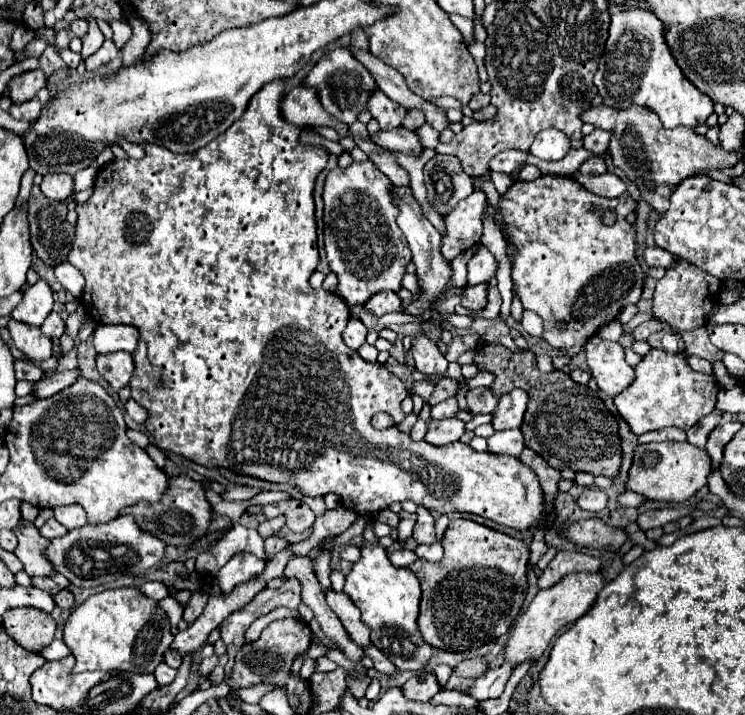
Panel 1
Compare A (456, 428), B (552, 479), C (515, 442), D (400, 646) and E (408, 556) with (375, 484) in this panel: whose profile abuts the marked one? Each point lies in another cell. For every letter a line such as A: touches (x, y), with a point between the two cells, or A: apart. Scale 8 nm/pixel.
A: touches (440, 446)
B: touches (538, 481)
C: touches (502, 454)
D: apart
E: apart

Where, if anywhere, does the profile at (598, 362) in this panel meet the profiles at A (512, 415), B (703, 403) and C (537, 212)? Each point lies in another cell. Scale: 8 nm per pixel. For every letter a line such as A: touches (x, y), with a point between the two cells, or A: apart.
A: apart
B: touches (629, 384)
C: touches (587, 339)

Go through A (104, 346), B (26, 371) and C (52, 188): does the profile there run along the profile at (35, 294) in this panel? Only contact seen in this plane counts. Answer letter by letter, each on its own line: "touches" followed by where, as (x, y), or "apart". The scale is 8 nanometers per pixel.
A: apart
B: apart
C: apart

